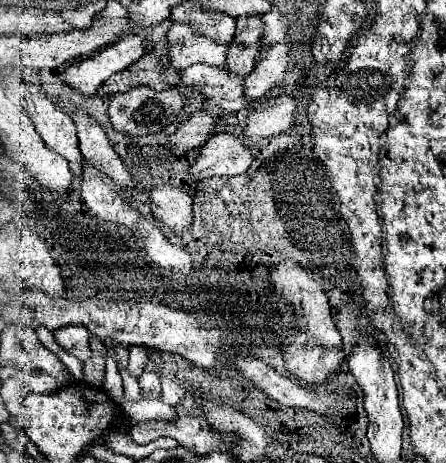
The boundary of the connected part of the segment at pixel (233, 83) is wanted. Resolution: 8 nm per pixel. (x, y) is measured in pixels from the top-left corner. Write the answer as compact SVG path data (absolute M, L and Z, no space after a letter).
M191 65L181 73L181 85L195 87L209 99L217 103L223 111L239 111L239 109L249 109L253 101L245 97L245 87L243 87L241 75L229 73L227 67L213 67L213 65Z

